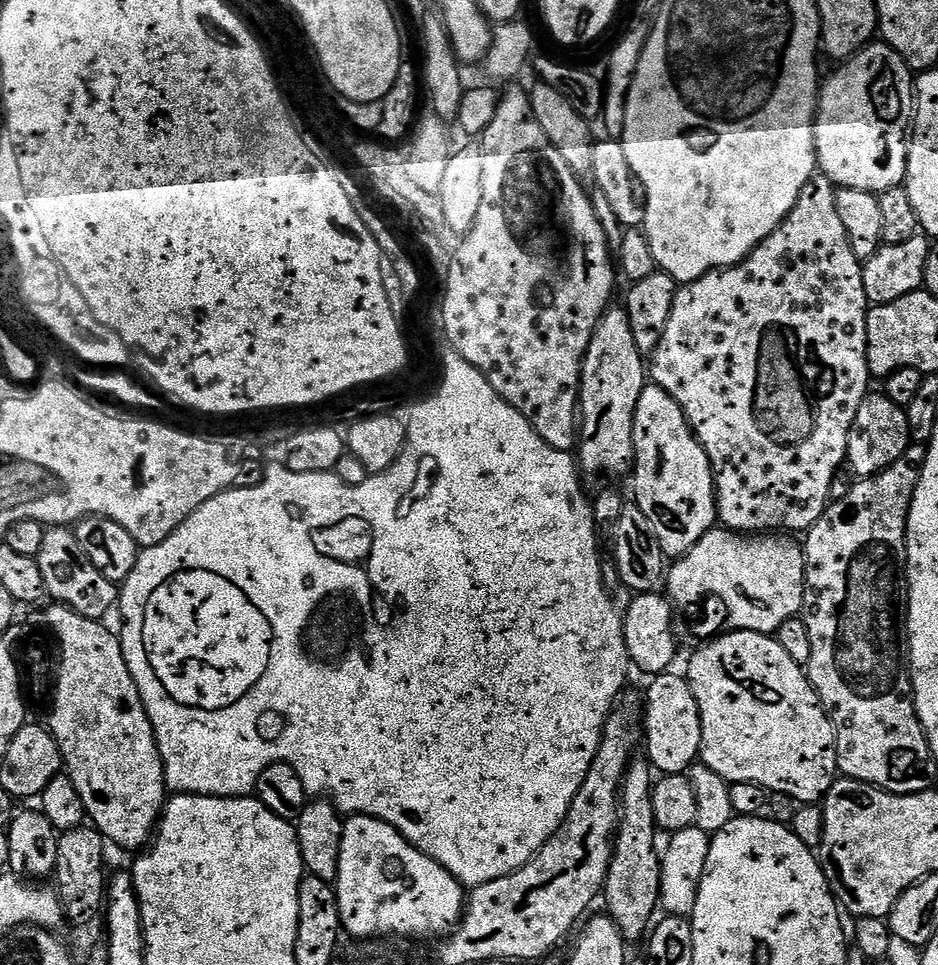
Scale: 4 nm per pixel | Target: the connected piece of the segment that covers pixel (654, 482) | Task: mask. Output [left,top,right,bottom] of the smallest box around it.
[632,386,718,557]

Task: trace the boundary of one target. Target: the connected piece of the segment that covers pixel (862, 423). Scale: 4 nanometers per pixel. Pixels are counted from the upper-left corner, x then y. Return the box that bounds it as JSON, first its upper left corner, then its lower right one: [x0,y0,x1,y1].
[846,390,911,477]

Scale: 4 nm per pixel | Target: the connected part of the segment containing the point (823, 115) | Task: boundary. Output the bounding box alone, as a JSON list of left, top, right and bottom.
[816,42,914,194]

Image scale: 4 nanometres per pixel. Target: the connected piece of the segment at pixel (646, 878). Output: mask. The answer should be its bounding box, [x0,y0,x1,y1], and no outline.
[602,758,662,941]

